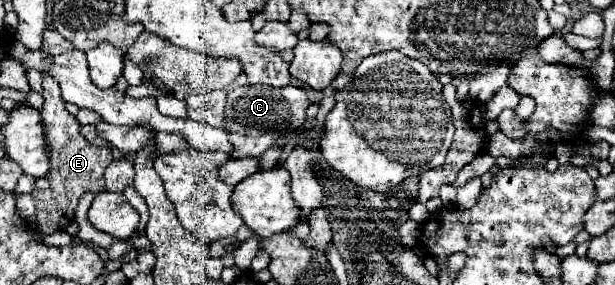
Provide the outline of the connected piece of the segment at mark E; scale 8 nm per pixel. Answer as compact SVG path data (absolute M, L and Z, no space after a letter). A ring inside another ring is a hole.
M43 74L43 110L41 110L41 122L45 130L45 142L49 150L49 160L51 168L47 176L37 178L35 188L31 192L37 208L37 226L43 234L53 234L59 230L65 230L73 222L75 208L79 198L85 192L101 192L105 190L105 168L113 162L113 154L109 148L99 148L89 144L81 132L79 132L79 122L73 114L65 110L65 102L59 92L59 84L47 74Z

